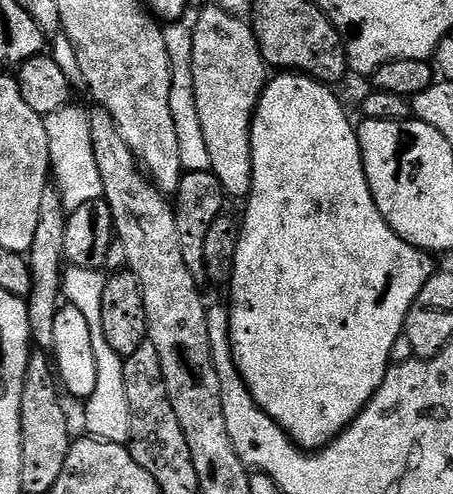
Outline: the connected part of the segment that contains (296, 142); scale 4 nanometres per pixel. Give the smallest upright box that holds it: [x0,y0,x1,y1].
[227,71,435,451]

